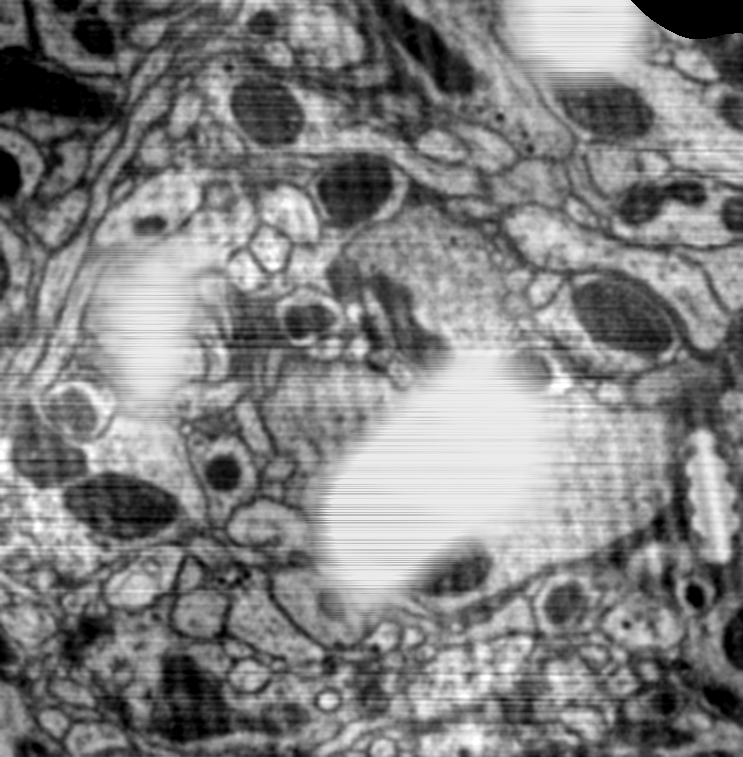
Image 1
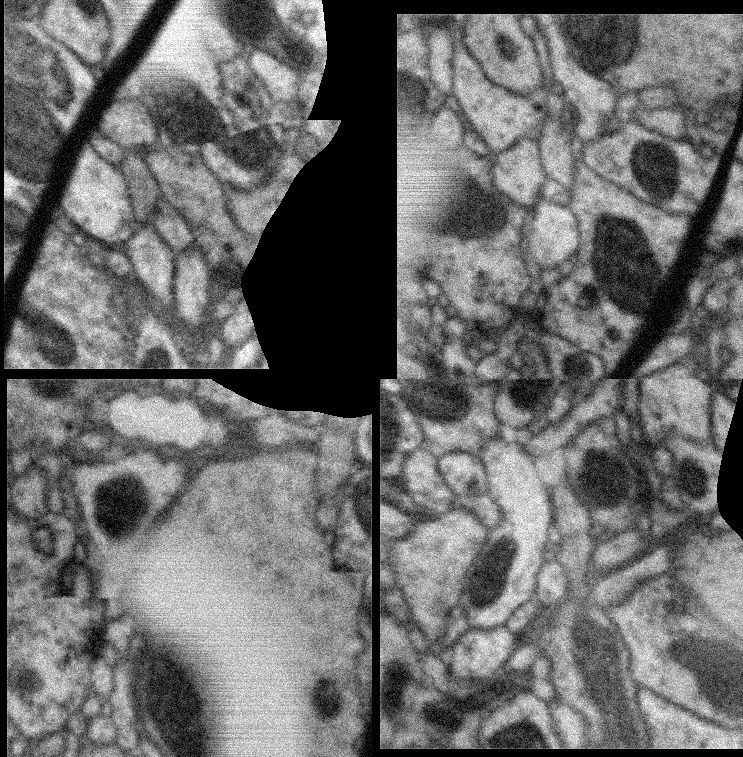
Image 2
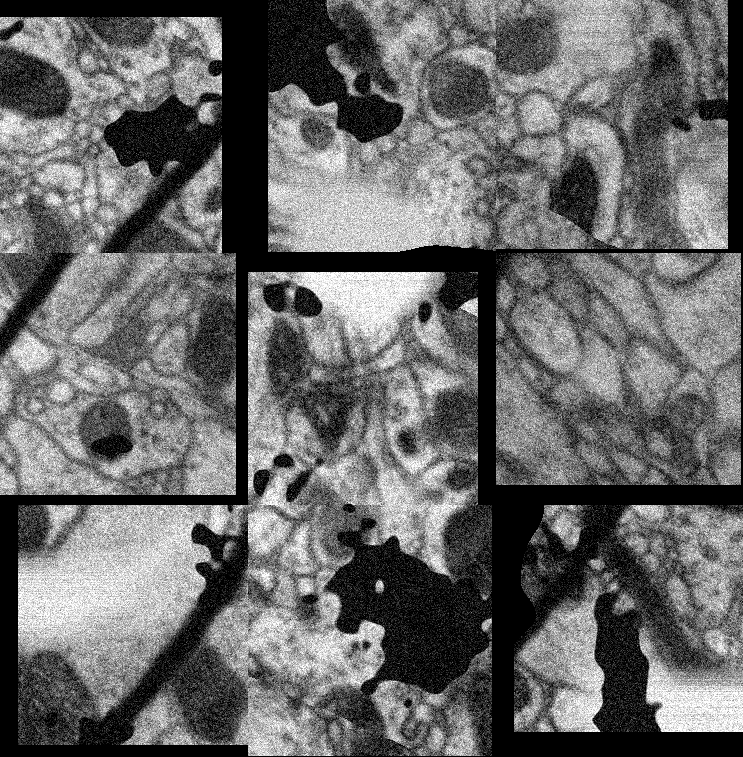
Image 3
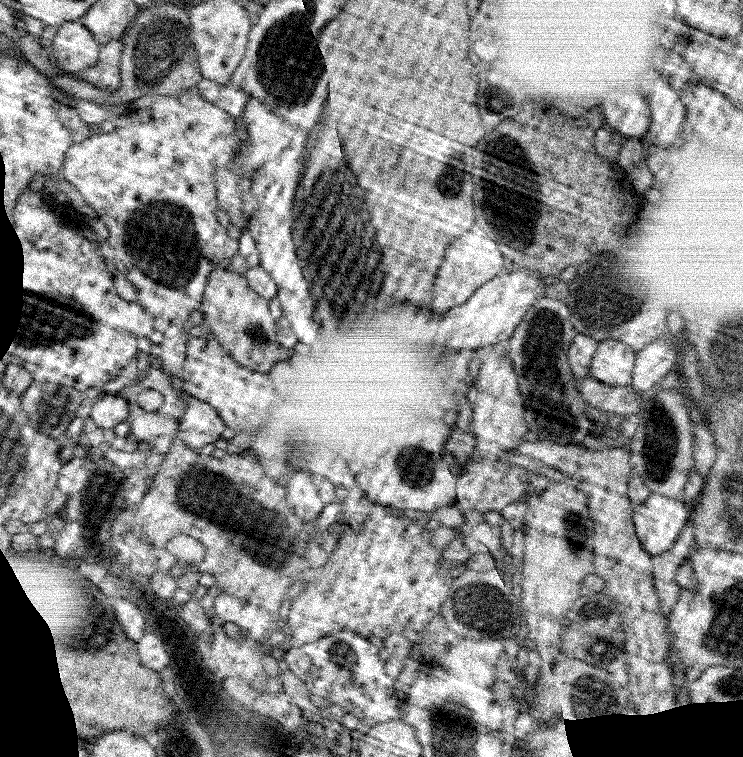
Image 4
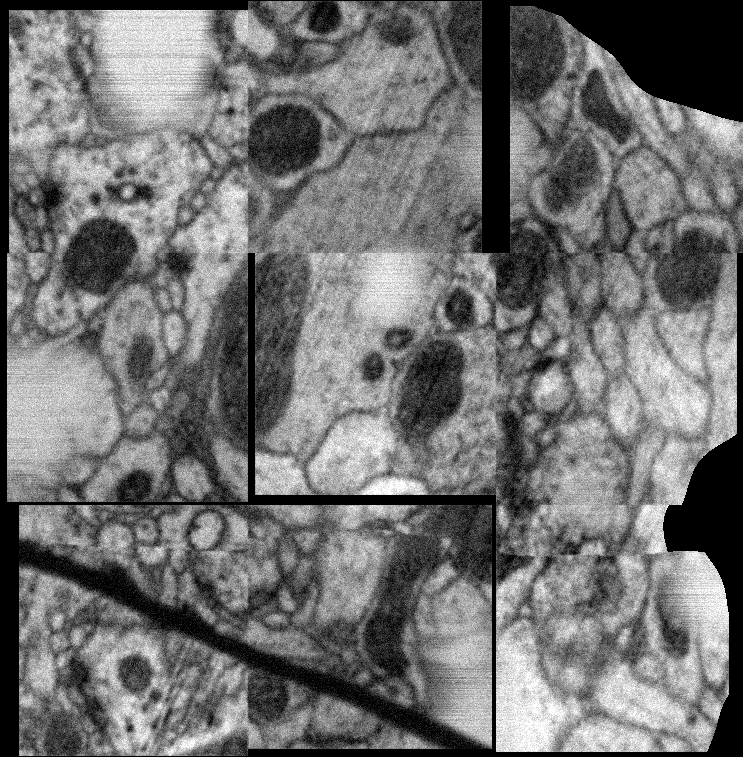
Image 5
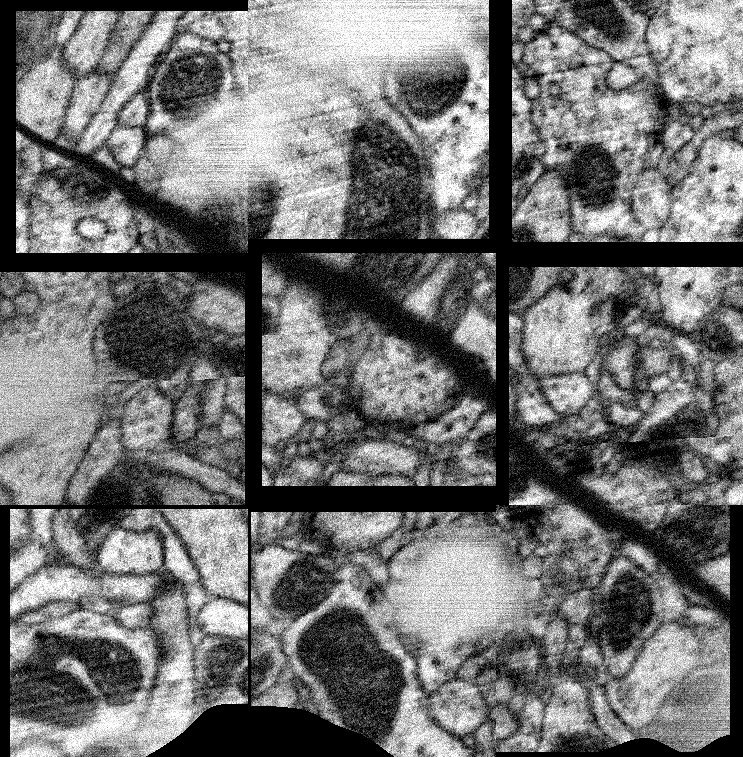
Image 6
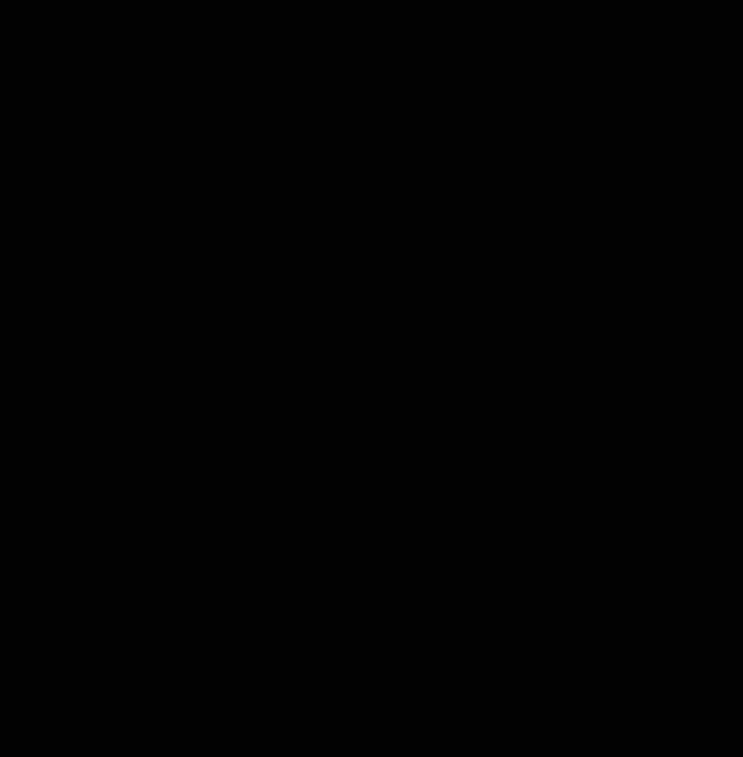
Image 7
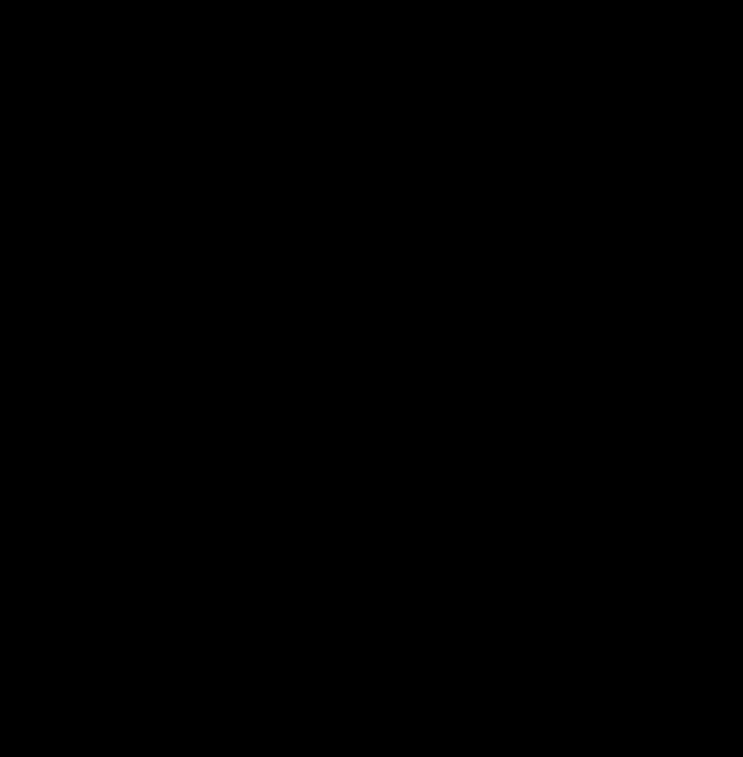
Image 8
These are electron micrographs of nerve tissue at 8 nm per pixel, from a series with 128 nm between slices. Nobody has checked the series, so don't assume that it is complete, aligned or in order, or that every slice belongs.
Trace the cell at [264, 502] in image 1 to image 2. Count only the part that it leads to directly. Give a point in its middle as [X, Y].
[593, 101]

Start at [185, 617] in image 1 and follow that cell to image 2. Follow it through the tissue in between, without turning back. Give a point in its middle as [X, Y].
[518, 173]

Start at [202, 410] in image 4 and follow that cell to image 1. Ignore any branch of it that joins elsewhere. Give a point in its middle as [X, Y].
[248, 675]

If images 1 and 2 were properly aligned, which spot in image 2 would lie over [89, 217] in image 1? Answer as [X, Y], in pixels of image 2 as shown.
[478, 652]

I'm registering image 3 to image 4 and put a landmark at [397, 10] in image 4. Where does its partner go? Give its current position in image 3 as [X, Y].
[140, 531]

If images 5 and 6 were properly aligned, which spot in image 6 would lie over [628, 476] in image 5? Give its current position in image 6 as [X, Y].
[30, 226]

